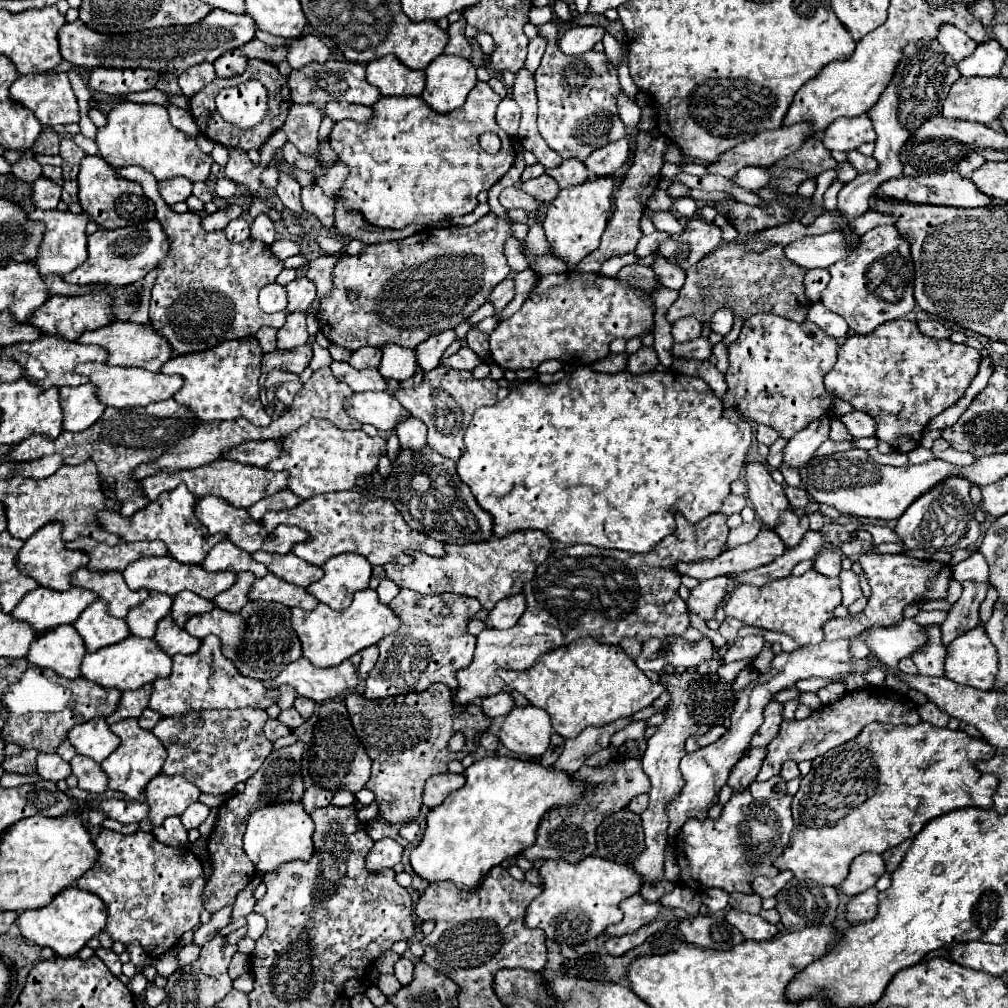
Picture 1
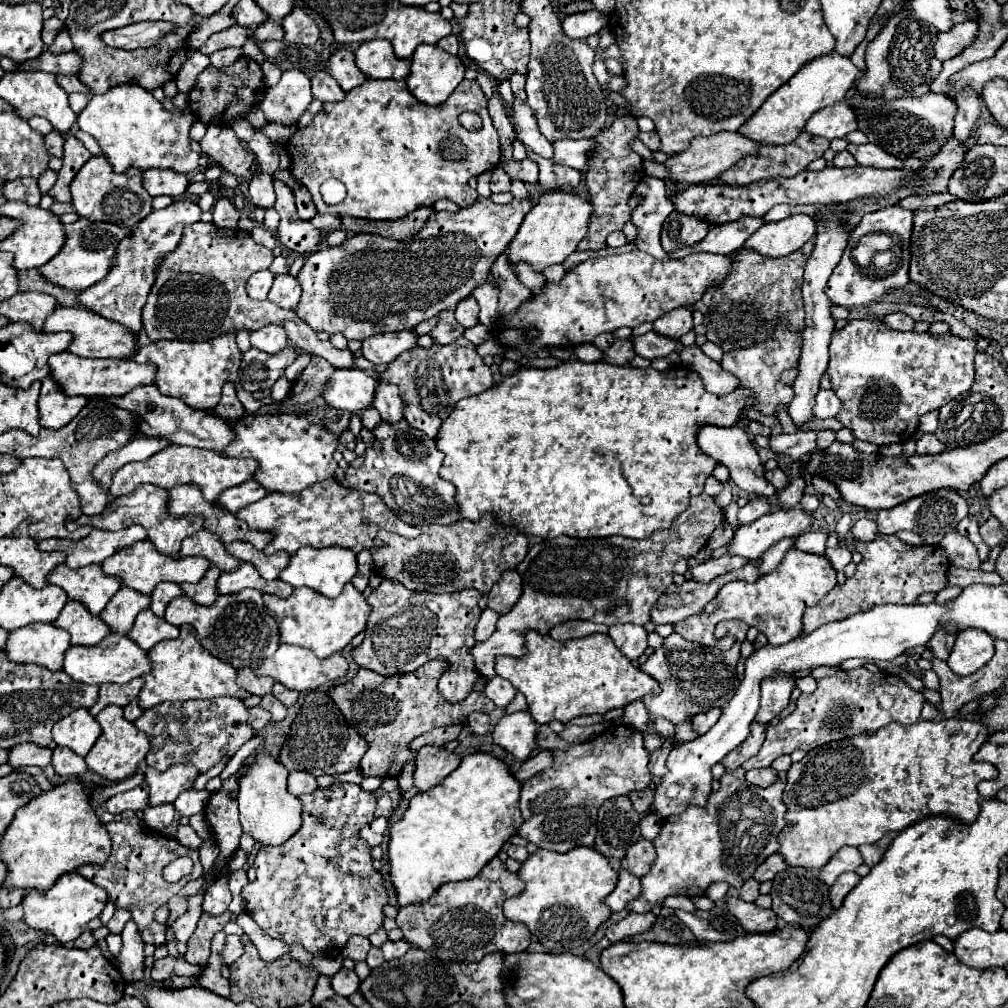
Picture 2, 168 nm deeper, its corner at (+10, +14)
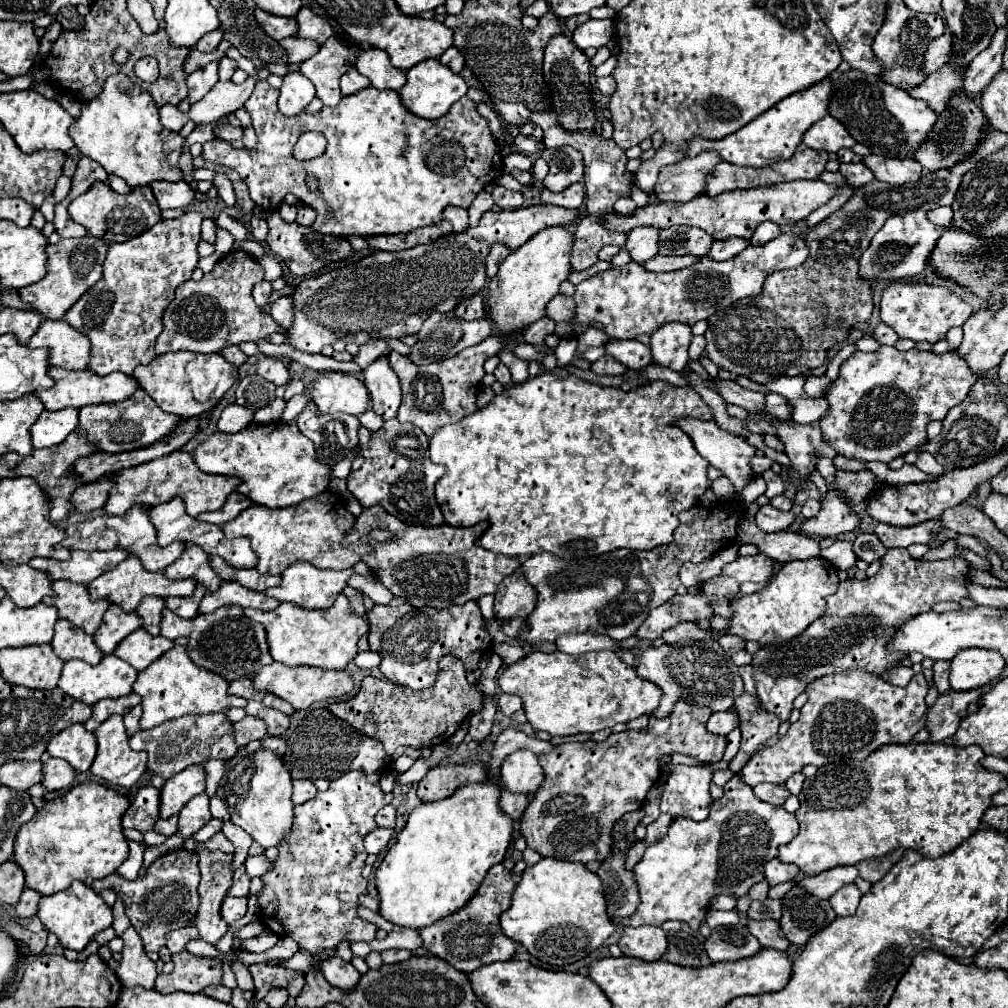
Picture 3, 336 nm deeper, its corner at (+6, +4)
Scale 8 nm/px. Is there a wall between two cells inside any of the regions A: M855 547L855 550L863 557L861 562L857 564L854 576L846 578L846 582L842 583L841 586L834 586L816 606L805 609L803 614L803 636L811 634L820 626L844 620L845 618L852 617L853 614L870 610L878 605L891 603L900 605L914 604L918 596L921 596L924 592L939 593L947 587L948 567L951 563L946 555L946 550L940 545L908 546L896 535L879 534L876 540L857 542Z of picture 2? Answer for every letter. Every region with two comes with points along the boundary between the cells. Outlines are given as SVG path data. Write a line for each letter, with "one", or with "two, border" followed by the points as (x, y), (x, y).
A: one

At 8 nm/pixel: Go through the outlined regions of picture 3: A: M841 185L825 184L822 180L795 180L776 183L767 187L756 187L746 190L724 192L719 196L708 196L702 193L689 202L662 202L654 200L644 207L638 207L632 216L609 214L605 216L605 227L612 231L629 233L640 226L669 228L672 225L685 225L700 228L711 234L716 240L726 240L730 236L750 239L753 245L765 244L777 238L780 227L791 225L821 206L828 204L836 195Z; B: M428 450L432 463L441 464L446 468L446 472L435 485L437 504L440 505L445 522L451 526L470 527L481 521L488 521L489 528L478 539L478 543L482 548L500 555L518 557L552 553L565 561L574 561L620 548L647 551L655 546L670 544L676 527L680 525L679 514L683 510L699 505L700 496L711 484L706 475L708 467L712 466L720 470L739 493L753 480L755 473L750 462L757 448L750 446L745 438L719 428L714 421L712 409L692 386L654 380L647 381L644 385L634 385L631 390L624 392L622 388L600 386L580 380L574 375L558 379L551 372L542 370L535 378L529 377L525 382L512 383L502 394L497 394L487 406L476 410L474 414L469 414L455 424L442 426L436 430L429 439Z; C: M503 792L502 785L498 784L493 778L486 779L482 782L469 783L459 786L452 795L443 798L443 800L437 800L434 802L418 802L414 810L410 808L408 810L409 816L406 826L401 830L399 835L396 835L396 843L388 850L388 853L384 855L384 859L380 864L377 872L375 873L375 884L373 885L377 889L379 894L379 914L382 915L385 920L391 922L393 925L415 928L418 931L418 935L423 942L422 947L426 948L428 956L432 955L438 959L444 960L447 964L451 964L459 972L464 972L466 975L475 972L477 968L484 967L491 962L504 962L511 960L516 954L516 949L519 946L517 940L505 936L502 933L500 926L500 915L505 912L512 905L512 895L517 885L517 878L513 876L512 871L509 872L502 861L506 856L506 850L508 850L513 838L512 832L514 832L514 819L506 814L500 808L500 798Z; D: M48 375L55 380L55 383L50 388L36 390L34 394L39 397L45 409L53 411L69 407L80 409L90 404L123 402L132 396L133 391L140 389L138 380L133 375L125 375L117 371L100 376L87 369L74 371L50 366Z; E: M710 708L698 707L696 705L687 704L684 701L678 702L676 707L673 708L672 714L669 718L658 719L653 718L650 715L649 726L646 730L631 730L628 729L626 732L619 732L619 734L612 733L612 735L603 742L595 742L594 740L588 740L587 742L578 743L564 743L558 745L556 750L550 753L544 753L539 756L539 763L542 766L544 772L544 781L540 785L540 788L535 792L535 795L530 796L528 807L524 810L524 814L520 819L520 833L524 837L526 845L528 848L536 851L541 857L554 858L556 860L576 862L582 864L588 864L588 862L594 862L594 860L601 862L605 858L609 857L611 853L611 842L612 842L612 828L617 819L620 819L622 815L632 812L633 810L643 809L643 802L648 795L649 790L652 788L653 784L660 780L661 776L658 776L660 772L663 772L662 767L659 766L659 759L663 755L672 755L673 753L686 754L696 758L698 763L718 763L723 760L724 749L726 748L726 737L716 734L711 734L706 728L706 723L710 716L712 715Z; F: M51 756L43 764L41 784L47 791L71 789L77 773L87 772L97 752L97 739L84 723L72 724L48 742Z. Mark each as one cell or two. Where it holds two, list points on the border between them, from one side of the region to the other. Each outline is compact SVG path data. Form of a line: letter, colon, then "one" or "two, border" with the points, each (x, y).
A: two, border (780, 226), (775, 222), (765, 220), (748, 238)
B: two, border (713, 421), (687, 417), (674, 422), (691, 439), (697, 453), (709, 465)
C: two, border (501, 863), (496, 863), (487, 872), (474, 893), (457, 910), (417, 929)
D: one
E: one
F: two, border (51, 757), (60, 757), (76, 773)

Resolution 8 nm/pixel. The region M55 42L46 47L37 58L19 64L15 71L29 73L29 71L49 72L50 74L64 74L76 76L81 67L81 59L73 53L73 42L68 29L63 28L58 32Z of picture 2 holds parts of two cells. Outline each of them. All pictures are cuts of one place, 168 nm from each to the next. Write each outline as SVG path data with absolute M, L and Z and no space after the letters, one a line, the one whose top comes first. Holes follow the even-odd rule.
M63 26L63 28L58 32L56 38L54 38L55 42L51 44L50 46L46 47L46 50L49 52L52 52L52 54L61 54L66 52L73 52L73 42L70 38L70 34L68 32L68 29Z
M45 49L37 58L19 64L15 71L29 73L29 71L49 72L50 74L64 74L76 76L78 68L81 67L81 59L72 51L66 53L52 54Z

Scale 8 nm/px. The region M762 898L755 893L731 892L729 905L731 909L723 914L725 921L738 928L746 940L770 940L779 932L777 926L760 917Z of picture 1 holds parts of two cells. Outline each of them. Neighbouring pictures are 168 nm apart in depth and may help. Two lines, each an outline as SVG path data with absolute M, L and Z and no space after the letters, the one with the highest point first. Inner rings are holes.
M731 892L729 893L729 905L741 912L759 915L762 911L762 898L755 893Z
M731 908L728 913L724 912L723 916L727 923L738 928L742 937L749 941L770 940L779 932L777 926L767 922L760 915L741 912L736 908Z

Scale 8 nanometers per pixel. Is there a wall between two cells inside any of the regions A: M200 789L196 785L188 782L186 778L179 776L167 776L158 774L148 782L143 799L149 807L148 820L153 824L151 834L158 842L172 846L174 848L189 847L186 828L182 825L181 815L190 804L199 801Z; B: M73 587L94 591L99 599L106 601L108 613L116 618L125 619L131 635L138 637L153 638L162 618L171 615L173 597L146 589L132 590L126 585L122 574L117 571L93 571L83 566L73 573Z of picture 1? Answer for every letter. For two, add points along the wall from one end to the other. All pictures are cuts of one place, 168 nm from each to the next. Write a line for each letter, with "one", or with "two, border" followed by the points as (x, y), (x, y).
A: two, border (180, 816), (170, 815), (160, 825), (153, 827)
B: two, border (151, 591), (139, 604), (127, 612), (125, 618)

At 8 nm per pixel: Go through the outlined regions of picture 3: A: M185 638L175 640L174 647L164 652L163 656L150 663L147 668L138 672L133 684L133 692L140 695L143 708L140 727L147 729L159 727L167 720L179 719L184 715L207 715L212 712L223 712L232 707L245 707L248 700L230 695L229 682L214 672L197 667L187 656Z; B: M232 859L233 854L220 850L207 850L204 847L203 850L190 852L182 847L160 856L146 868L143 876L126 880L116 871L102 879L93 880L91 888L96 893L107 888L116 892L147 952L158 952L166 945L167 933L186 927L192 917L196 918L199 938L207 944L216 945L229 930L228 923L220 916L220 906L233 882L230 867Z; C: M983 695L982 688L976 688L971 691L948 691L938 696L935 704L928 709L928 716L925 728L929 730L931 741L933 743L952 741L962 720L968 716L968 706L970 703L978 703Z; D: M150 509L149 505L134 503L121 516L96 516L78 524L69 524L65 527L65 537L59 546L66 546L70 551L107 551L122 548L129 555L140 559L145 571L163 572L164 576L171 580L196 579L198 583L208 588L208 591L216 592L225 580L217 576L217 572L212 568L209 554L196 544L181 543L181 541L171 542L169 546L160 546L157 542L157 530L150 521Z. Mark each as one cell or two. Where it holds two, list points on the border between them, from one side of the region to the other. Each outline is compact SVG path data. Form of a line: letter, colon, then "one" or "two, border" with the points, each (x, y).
A: one
B: two, border (196, 851), (200, 878), (196, 888), (198, 905), (194, 913), (195, 916)
C: one
D: two, border (188, 544), (181, 554), (163, 571)

